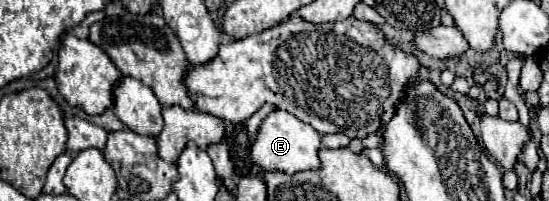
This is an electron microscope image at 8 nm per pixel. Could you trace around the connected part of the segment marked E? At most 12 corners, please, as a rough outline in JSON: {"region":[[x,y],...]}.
{"region":[[273,110],[251,144],[263,170],[319,170],[321,136]]}

